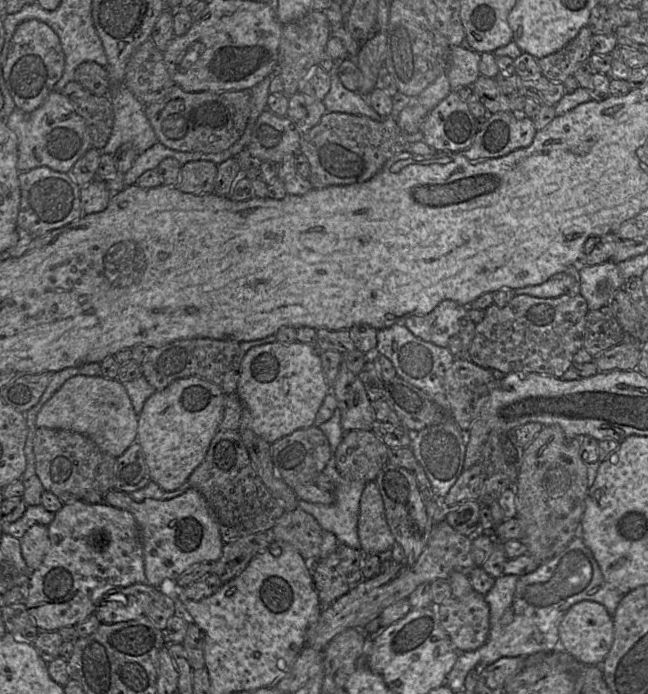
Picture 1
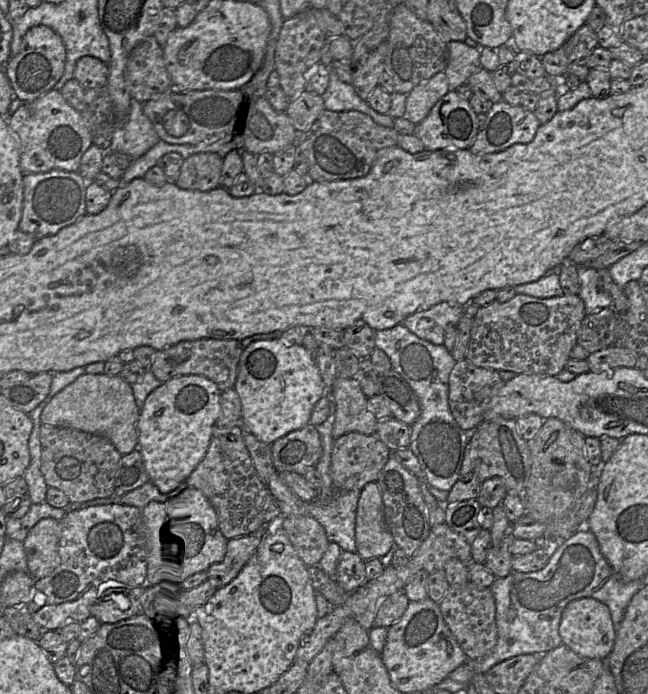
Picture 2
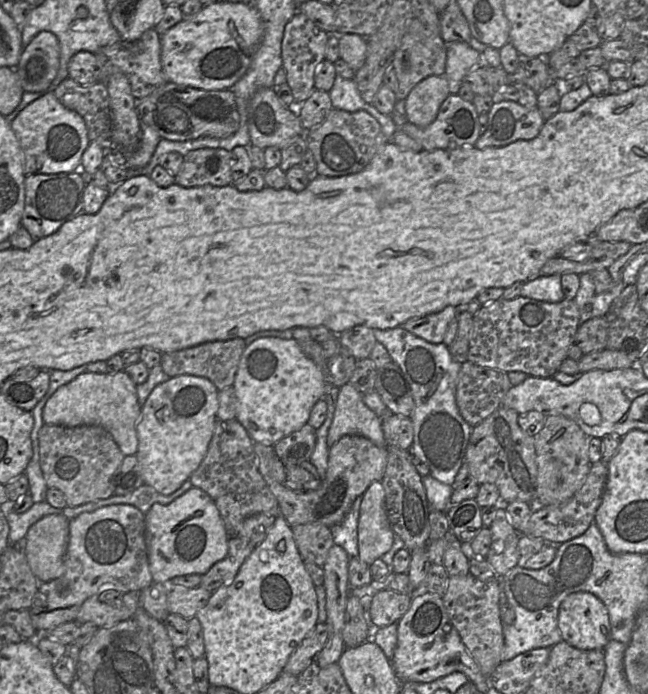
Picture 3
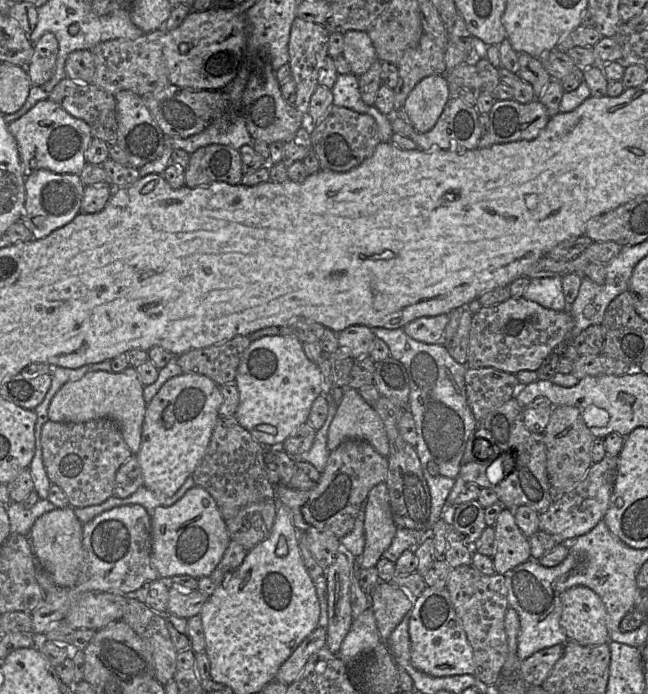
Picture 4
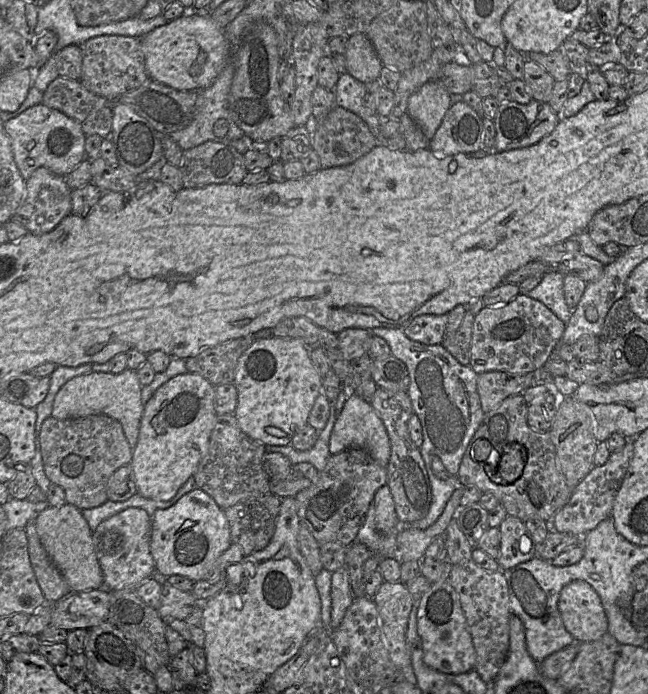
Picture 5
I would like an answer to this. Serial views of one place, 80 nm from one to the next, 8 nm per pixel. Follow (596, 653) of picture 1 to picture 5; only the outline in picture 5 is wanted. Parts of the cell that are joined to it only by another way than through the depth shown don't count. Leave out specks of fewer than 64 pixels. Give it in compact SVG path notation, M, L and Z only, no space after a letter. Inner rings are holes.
M584 580L565 585L558 609L566 630L577 642L590 642L608 632L608 621L597 592Z

